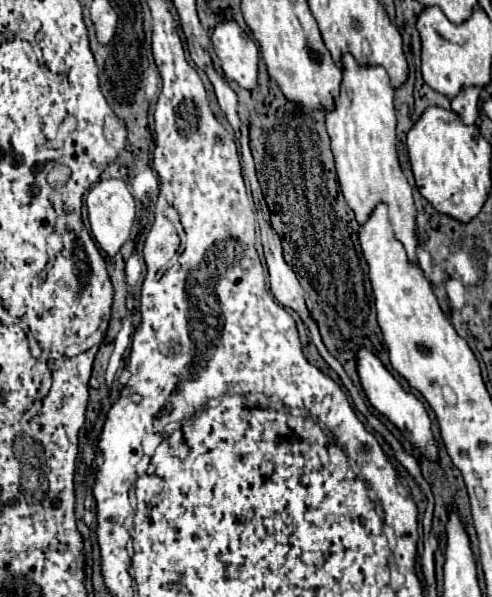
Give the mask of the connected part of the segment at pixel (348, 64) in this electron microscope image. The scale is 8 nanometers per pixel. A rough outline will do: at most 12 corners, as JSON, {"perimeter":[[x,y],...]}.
{"perimeter":[[346,54],[326,112],[340,188],[358,224],[388,204],[416,262],[412,188],[396,154],[382,66]]}

